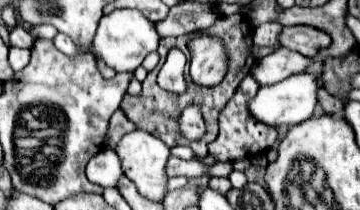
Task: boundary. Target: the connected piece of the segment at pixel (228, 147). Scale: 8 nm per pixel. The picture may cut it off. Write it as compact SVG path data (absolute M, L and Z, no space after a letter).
M247 75L237 87L235 95L227 101L227 105L219 113L219 137L209 143L209 153L215 157L215 161L235 161L239 157L251 157L261 151L267 151L277 141L277 131L273 127L261 125L253 121L253 117L249 117L247 101L249 97L253 97L253 93L257 93L257 89L259 83L251 75Z

